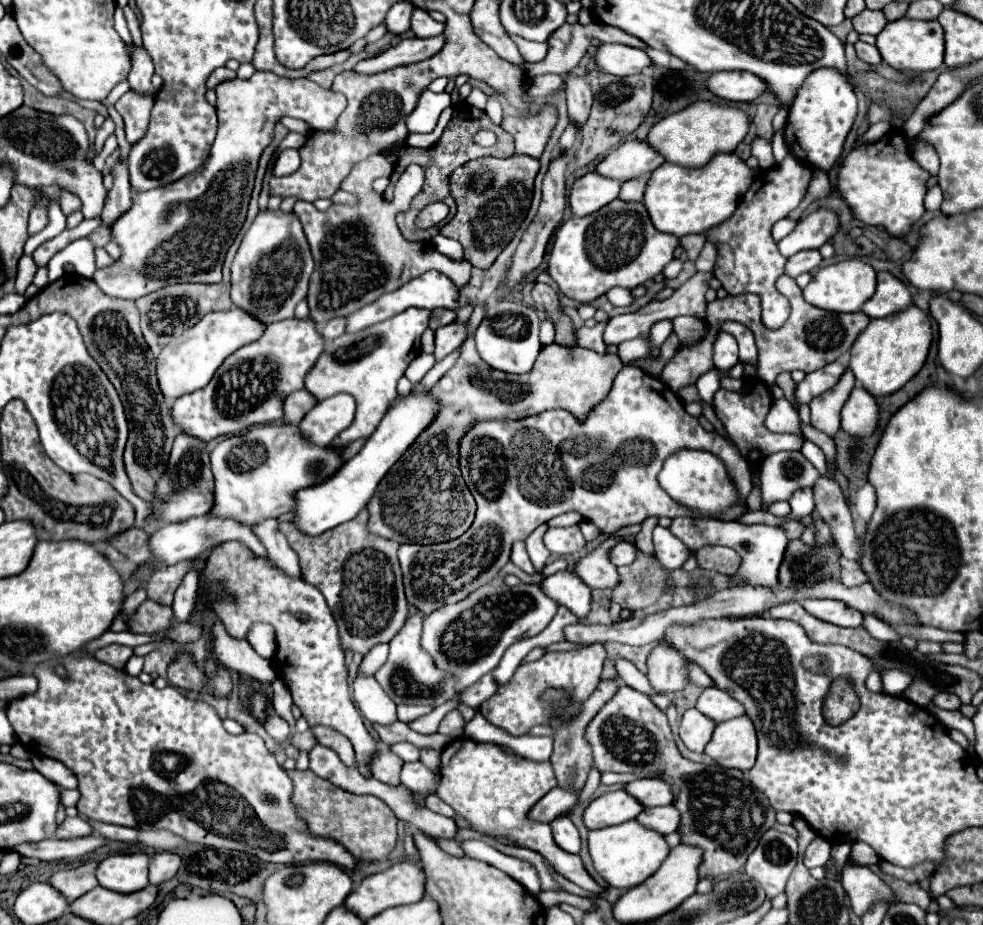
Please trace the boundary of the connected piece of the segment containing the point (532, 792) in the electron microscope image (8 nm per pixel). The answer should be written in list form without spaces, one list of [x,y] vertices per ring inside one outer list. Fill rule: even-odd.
[[[454,740],[442,752],[440,776],[442,782],[436,794],[446,804],[450,804],[458,816],[466,818],[472,830],[490,838],[506,838],[522,848],[540,852],[554,866],[554,870],[566,880],[590,892],[596,894],[602,892],[602,888],[584,870],[580,856],[558,848],[552,838],[550,826],[546,822],[530,818],[532,806],[556,786],[554,768],[550,762],[530,762],[530,760],[516,762],[510,756],[506,756],[496,744]]]

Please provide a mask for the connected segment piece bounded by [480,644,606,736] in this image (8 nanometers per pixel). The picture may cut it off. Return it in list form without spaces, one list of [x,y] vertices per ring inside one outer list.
[[[592,644],[586,648],[570,650],[570,652],[546,652],[540,660],[522,664],[512,682],[504,684],[490,700],[486,700],[480,706],[480,712],[486,720],[490,720],[494,726],[506,730],[512,736],[524,736],[530,732],[532,726],[548,722],[556,716],[554,704],[550,700],[544,700],[542,694],[546,690],[564,690],[570,694],[570,700],[580,704],[584,702],[600,682],[602,666],[606,660],[606,648],[604,644]]]

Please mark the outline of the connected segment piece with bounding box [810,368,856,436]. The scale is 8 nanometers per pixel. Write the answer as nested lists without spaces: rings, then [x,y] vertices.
[[[848,368],[838,384],[824,394],[820,394],[816,400],[812,400],[810,410],[812,410],[812,426],[826,432],[828,436],[834,436],[840,430],[840,410],[844,402],[848,400],[852,388],[854,388],[854,374]]]

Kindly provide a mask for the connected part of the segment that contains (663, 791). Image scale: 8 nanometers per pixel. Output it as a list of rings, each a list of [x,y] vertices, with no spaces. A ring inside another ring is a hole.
[[[642,778],[628,782],[624,786],[624,792],[634,796],[644,808],[654,808],[654,806],[666,806],[672,802],[672,792],[668,784],[664,784],[658,778]]]

